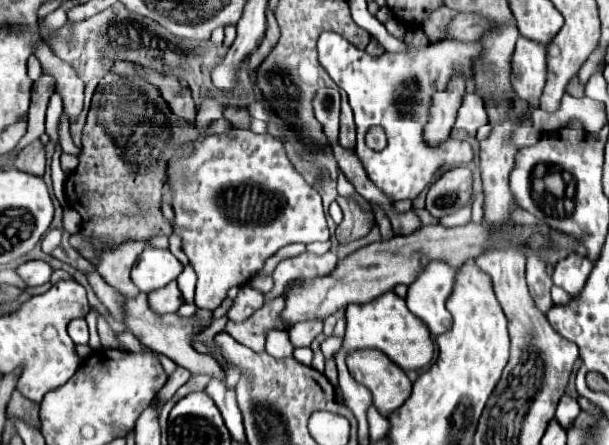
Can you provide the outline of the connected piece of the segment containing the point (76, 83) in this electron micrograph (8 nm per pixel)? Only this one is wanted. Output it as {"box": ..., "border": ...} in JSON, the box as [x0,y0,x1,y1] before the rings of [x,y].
{"box":[36,44,84,124],"border":[[[40,44],[36,48],[36,58],[42,64],[42,70],[54,78],[54,92],[62,96],[64,112],[70,120],[70,124],[76,122],[76,118],[82,112],[84,102],[84,82],[74,74],[72,66],[62,62],[48,44]]]}

